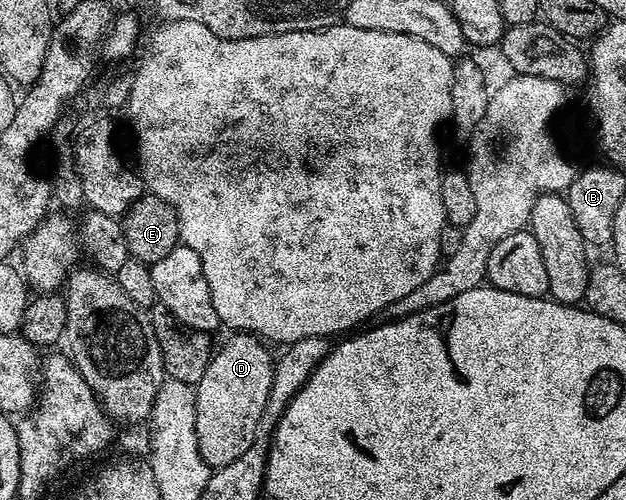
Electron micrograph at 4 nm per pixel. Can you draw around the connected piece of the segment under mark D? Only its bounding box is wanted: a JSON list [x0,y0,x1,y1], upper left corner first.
[195,332,274,470]

